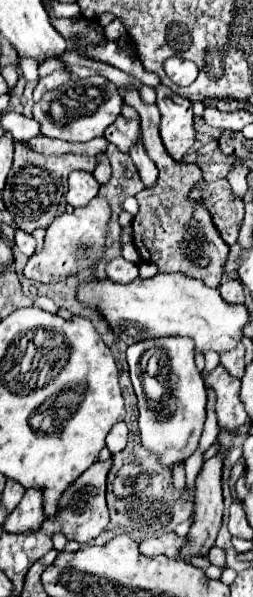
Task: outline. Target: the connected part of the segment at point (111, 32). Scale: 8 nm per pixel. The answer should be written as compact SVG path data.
M114 18L114 20L104 28L104 32L106 32L106 38L108 38L108 40L116 40L116 38L120 38L120 36L126 36L126 28L124 28L124 22L122 22L120 18Z

